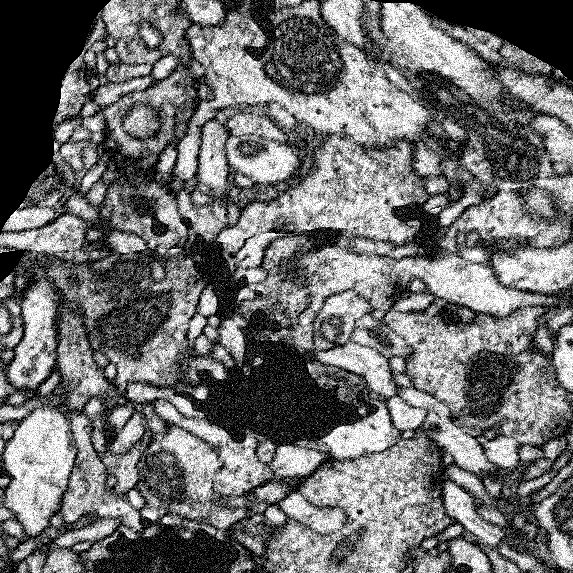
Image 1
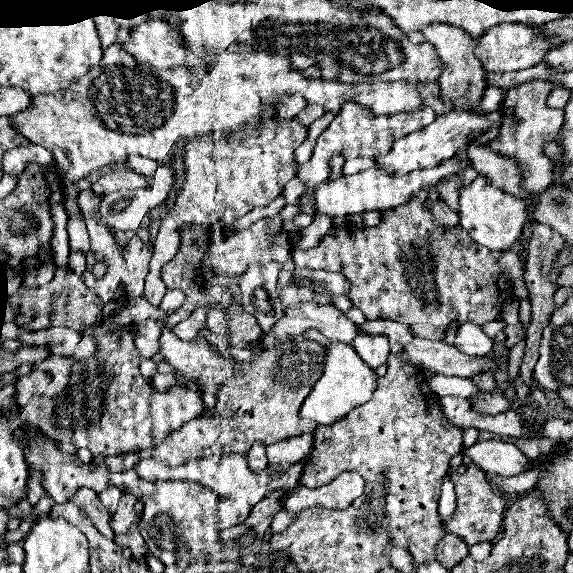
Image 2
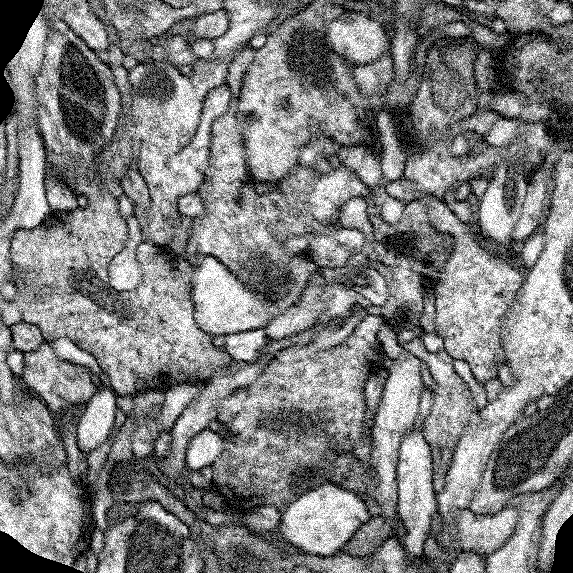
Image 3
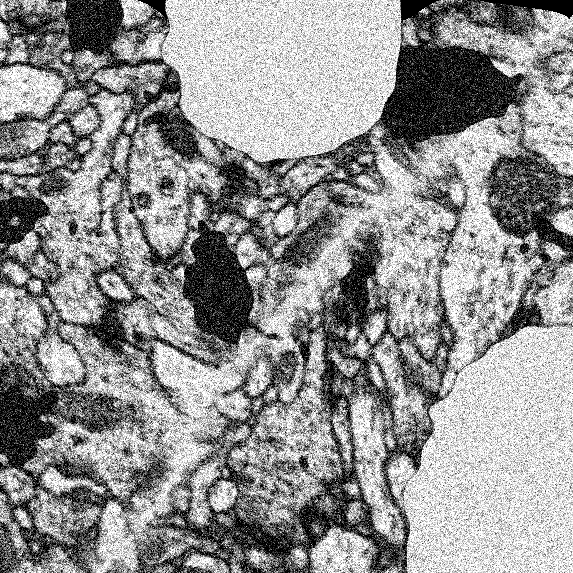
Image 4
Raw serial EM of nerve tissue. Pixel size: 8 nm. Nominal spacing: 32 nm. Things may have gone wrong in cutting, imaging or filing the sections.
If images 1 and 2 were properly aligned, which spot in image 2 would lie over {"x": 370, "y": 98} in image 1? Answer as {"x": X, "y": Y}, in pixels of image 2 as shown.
{"x": 223, "y": 79}

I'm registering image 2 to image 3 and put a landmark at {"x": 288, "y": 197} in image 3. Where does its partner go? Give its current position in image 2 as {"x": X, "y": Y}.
{"x": 207, "y": 380}

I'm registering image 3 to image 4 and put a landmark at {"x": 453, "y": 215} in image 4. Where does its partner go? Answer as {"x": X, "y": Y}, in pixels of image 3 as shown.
{"x": 520, "y": 276}

